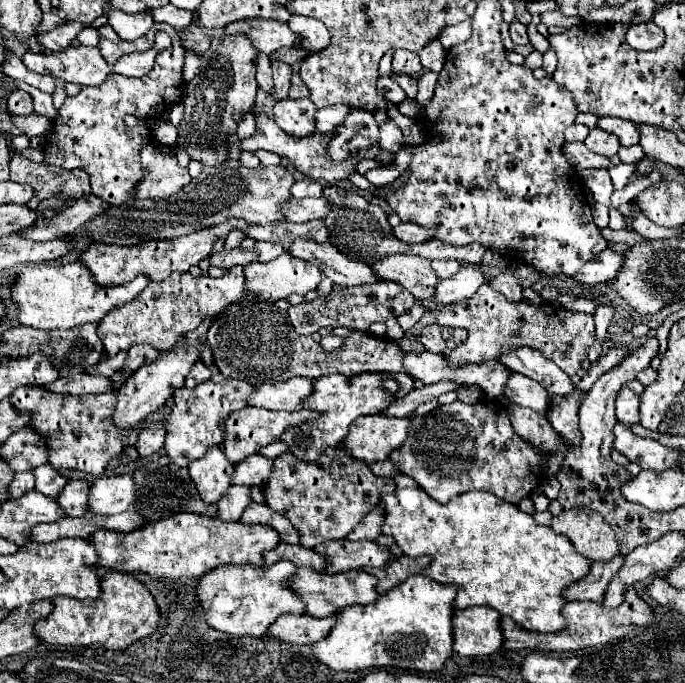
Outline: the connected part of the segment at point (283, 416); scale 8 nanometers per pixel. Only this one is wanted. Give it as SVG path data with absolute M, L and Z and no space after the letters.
M245 408L245 410L239 410L237 414L231 414L229 416L229 422L225 424L225 442L221 444L221 448L225 450L225 456L231 460L231 462L241 462L243 458L251 456L251 454L257 454L263 446L271 444L271 442L277 442L279 436L291 428L291 426L301 426L303 422L311 422L315 418L319 418L321 414L315 412L315 410L299 410L299 412L273 412L273 410L265 410L265 408Z

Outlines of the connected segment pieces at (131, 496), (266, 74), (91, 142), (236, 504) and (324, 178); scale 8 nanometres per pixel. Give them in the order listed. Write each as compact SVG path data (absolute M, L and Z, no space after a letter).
M131 474L99 476L91 482L89 508L93 514L119 514L137 504L137 486Z
M259 54L257 58L257 84L261 90L267 94L273 94L273 70L271 70L271 60L265 58L265 54Z
M154 23L152 28L137 40L121 40L115 30L105 24L99 28L99 50L107 64L115 64L121 56L131 52L143 52L153 46L153 38L159 31L169 33L172 39L171 48L159 52L155 56L153 72L141 78L129 78L121 74L109 74L101 86L83 86L77 96L67 96L63 106L59 108L57 122L53 122L51 138L45 142L45 162L59 168L83 168L91 176L91 192L103 198L109 204L121 204L129 200L129 190L145 178L145 170L141 170L139 152L145 142L149 142L151 134L145 126L129 128L123 118L127 114L139 118L163 120L163 116L177 104L183 96L183 70L185 51L181 46L175 29L167 23Z
M231 486L223 498L217 502L217 516L223 520L239 520L245 508L251 504L251 488L249 486Z
M257 114L255 116L255 124L257 124L257 130L251 138L245 138L241 140L241 150L249 150L249 152L255 152L255 150L269 150L269 152L275 152L287 160L291 160L297 170L301 170L305 176L313 178L313 180L319 180L319 182L333 182L333 180L341 180L341 178L347 178L349 174L355 172L355 166L357 166L357 160L361 158L353 158L349 162L329 162L327 154L325 154L325 146L329 144L329 134L321 134L321 132L315 132L311 136L305 136L305 138L293 138L289 134L283 134L283 130L277 126L277 122L273 118L269 118L267 114Z

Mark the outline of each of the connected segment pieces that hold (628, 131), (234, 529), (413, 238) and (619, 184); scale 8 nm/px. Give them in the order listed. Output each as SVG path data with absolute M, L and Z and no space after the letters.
M599 118L599 128L605 128L609 132L613 132L623 146L633 146L633 144L639 144L641 140L641 132L639 132L639 126L635 122L625 122L621 118Z
M179 512L175 516L169 516L165 520L147 524L135 532L115 532L115 530L97 530L93 538L89 538L93 546L97 548L97 554L101 554L101 566L111 566L121 572L147 572L153 578L201 578L209 570L215 570L221 564L263 564L263 552L273 550L279 544L279 534L271 526L251 526L243 522L223 522L219 518L201 516L195 512Z
M401 222L399 226L393 228L393 232L395 232L395 236L399 240L409 242L409 244L413 244L413 242L425 242L425 240L433 238L433 230L427 230L425 226L419 226L415 222Z
M619 164L619 166L613 166L609 170L609 174L611 174L611 180L613 180L615 190L623 190L627 186L627 180L633 176L633 172L635 172L635 164Z

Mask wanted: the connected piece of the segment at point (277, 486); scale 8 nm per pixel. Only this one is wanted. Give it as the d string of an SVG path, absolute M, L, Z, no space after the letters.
M327 448L319 460L305 462L293 454L281 454L275 458L273 474L265 484L267 506L281 512L291 520L301 534L305 548L315 548L325 540L345 538L365 518L373 506L377 506L387 492L395 492L393 478L375 476L365 462L353 458L345 448Z

